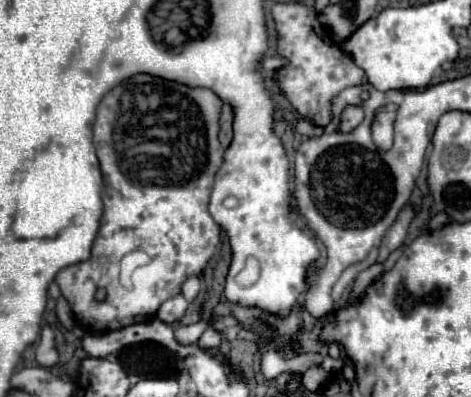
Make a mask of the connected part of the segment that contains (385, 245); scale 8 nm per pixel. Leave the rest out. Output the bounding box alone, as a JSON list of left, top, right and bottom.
[377,207,413,263]

